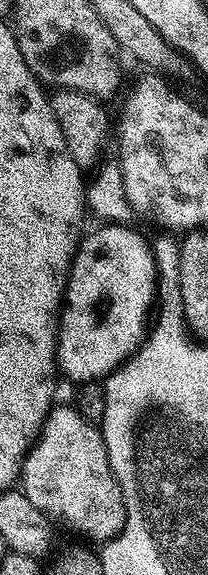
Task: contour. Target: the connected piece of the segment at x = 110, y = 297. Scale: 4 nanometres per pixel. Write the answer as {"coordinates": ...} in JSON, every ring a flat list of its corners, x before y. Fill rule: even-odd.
{"coordinates":[[103,225,107,226,80,241,59,315,57,366,62,377,72,378,75,384,98,382,118,370,143,345,149,333,151,305,155,298,157,302,157,263,152,243,127,226]]}

